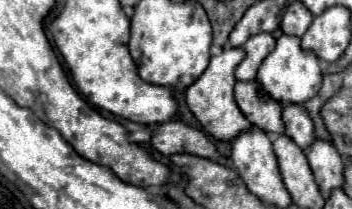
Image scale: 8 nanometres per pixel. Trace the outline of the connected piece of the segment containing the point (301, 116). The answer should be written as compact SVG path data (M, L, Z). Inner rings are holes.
M287 104L283 108L283 122L285 122L285 134L295 140L295 144L303 150L309 148L315 140L313 132L313 120L303 108L303 104Z

